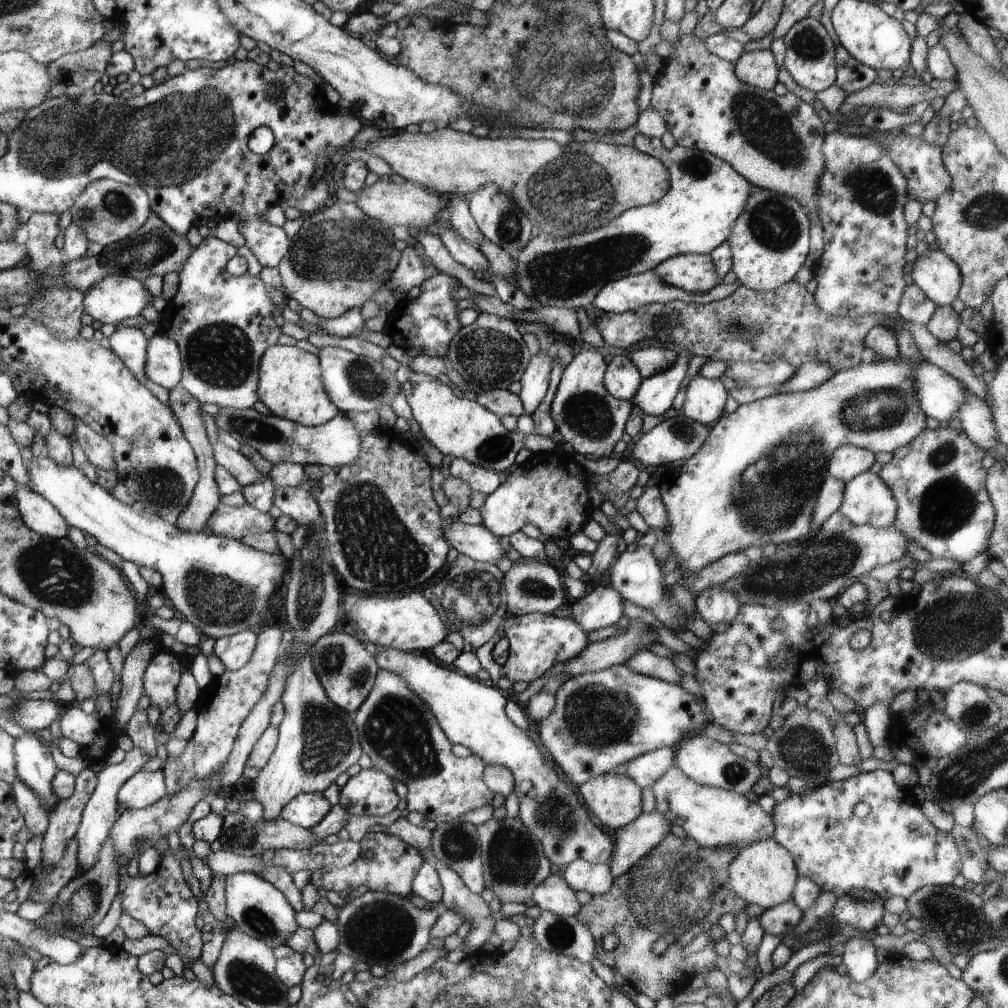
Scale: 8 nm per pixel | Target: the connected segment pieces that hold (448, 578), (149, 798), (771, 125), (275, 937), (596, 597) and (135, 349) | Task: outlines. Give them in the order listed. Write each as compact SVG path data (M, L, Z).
M459 554L450 564L448 574L440 582L424 588L423 594L438 609L450 632L460 632L474 650L486 644L507 618L503 573L494 563L475 561Z
M162 769L155 772L138 772L126 779L118 791L117 809L143 809L166 794L165 773Z
M665 16L660 25L661 40L668 40L672 44L672 54L665 59L665 72L654 77L655 88L651 94L651 107L665 120L667 131L676 139L676 145L720 157L754 188L768 189L794 199L805 208L812 222L820 221L820 182L827 170L822 146L826 130L816 110L792 93L776 95L773 90L744 84L735 75L735 64L709 51L706 40L696 37L693 32L680 35L679 23Z
M239 872L229 875L225 884L226 916L234 920L237 927L252 938L261 940L272 950L286 944L287 940L299 930L296 918L298 913L284 892L277 889L271 881L267 881L254 873Z
M596 586L580 599L570 600L569 617L587 633L616 625L623 615L623 598L612 587Z
M123 327L120 330L107 330L108 342L110 342L110 348L125 362L128 369L132 372L132 375L138 380L138 382L145 385L151 392L162 402L164 405L170 407L169 404L169 389L164 388L164 386L158 386L154 384L152 380L146 378L144 372L146 351L148 346L149 339L146 338L146 335L142 333L138 327Z

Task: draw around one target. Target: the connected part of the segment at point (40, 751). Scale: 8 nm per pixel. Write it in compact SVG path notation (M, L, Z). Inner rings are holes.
M26 731L17 740L15 749L19 760L19 778L41 800L40 804L50 814L60 800L52 786L52 779L60 770L52 753L46 750L33 732L38 734L38 731Z

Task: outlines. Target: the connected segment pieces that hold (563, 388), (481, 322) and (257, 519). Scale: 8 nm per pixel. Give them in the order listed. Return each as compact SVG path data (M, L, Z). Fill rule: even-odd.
M584 345L577 349L572 362L563 370L556 394L551 403L551 417L556 430L569 442L576 453L587 458L610 457L614 444L624 434L624 424L634 412L632 401L617 399L603 384L607 364L601 350Z
M483 312L478 314L476 321L471 325L459 328L449 342L447 354L456 372L468 384L472 382L482 391L507 389L512 382L520 380L532 358L532 352L522 336L513 320Z
M220 502L203 524L203 530L229 539L241 540L249 534L274 531L274 523L275 520L268 513L256 511L250 505L231 507Z

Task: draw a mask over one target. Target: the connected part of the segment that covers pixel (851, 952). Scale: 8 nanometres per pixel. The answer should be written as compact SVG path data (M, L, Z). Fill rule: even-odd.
M864 936L847 939L842 952L843 963L848 969L847 974L859 983L868 980L879 965L876 949L872 940Z

